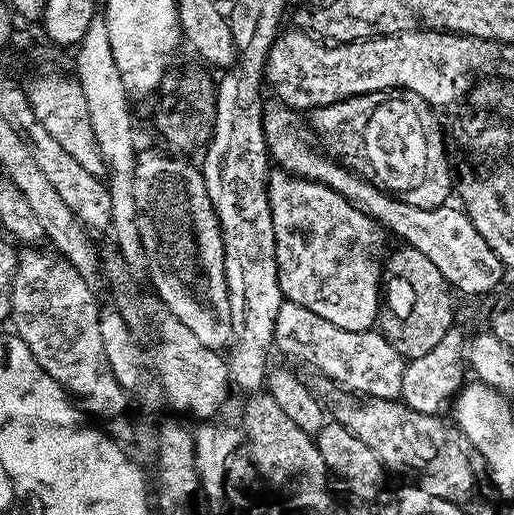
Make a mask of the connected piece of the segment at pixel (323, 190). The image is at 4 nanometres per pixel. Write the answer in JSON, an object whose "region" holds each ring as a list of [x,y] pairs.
{"region":[[[280,169],[269,171],[268,192],[271,222],[274,225],[278,284],[284,298],[307,308],[331,325],[339,325],[339,329],[370,330],[378,322],[379,288],[383,283],[381,224],[367,213],[352,207],[339,193],[335,193],[335,189],[310,179],[300,179]]]}

